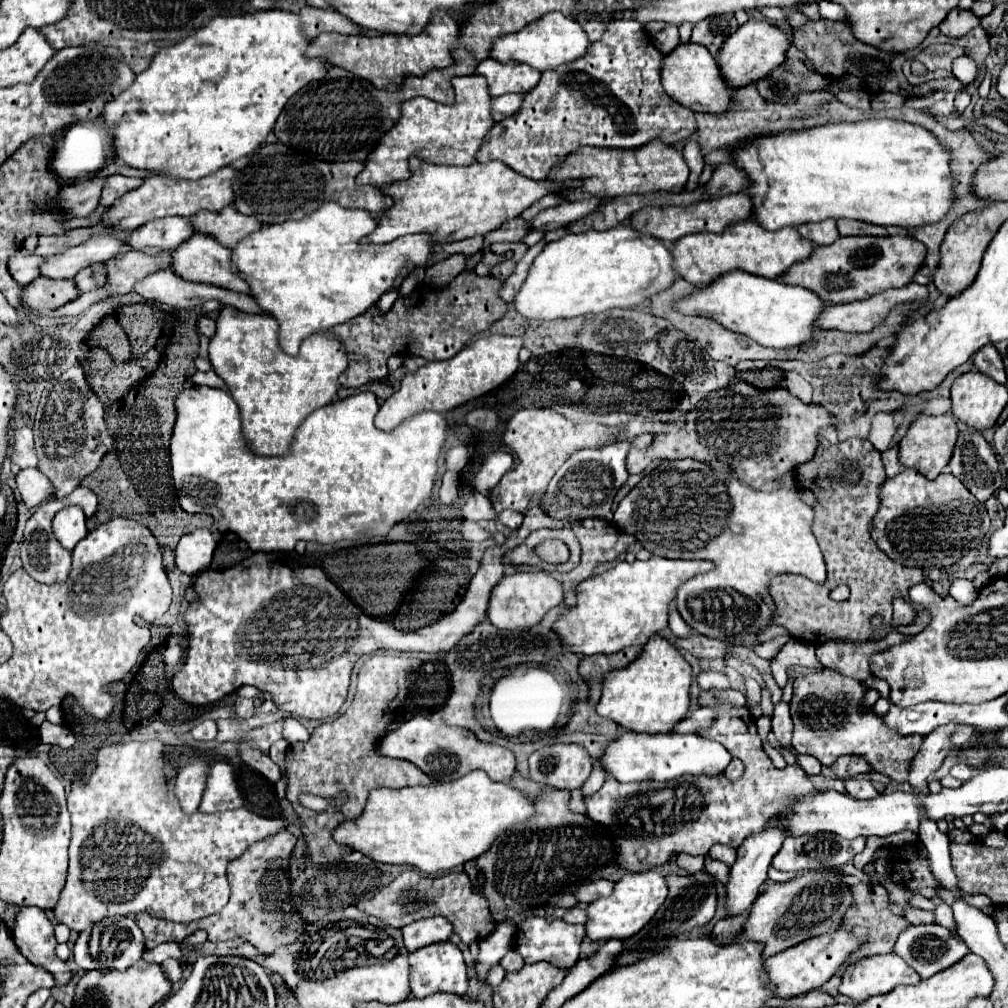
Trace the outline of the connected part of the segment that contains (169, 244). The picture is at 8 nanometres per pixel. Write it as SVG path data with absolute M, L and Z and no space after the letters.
M164 217L142 227L134 229L134 233L126 239L136 251L142 251L146 245L158 249L176 249L180 243L188 241L194 233L190 217Z

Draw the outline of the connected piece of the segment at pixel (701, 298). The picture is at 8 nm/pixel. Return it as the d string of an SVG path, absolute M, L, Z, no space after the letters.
M730 271L726 275L720 275L706 289L700 289L676 303L676 309L680 313L712 317L730 331L748 335L764 347L778 349L812 343L818 331L816 319L818 315L822 315L824 307L828 307L828 303L824 303L824 299L820 299L820 295L816 295L814 291L798 285L786 285L784 281L758 277L746 271Z

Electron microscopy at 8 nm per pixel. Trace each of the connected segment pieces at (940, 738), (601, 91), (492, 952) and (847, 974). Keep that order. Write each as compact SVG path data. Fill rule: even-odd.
M948 723L944 727L936 727L932 735L924 737L924 743L916 757L912 759L908 781L914 787L914 791L928 793L928 777L942 765L944 757L952 751L952 733L958 727L958 723Z
M634 19L610 21L606 33L588 47L588 53L582 59L542 73L540 83L530 93L526 93L518 113L498 121L490 129L476 159L480 163L502 161L530 179L546 179L550 171L566 159L568 153L574 153L584 145L632 149L656 137L662 137L664 143L672 145L684 141L696 129L696 119L690 109L682 107L678 101L666 95L660 77L662 59L664 55L654 47L648 33L644 31L644 25Z
M504 921L496 927L496 931L492 931L492 935L484 937L478 945L480 945L480 955L478 955L478 965L476 965L476 973L478 979L484 981L486 971L496 965L512 947L512 939L516 933L516 925L510 921Z
M896 953L874 955L850 965L842 975L840 993L862 1003L874 995L886 995L898 985L916 985L920 975Z

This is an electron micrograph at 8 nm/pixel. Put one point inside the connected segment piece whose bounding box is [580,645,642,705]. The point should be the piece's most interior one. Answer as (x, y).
(593, 669)

